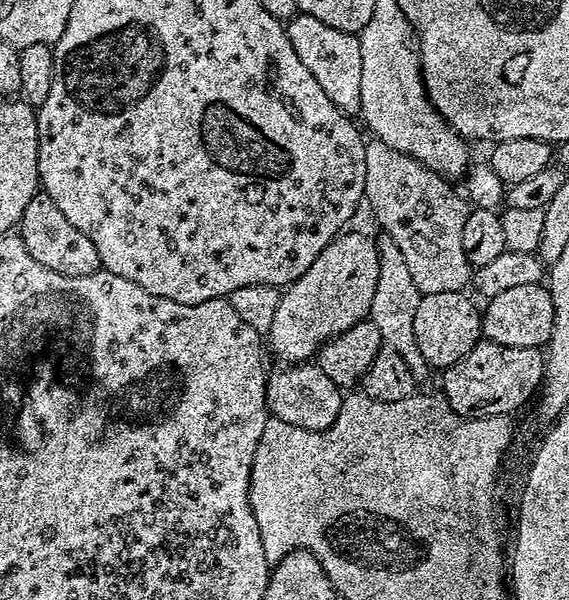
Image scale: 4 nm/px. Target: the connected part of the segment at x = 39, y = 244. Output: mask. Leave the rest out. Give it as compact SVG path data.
M37 193L26 205L26 213L22 213L18 224L20 240L30 249L30 257L46 265L46 269L54 269L54 273L62 273L66 277L86 277L90 273L101 270L98 249L62 214L62 209L54 205L54 201L43 193Z

